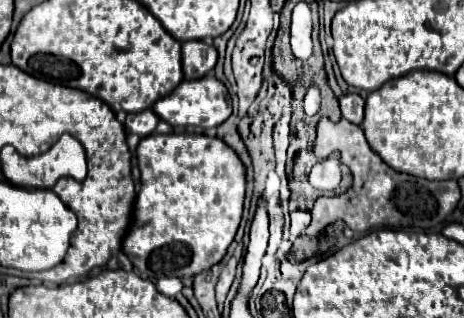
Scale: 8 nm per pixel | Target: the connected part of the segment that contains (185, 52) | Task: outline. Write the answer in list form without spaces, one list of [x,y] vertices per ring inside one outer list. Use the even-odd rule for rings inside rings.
[[[190,40],[182,44],[182,70],[186,80],[202,78],[210,70],[214,70],[218,60],[218,52],[212,44],[202,40]]]

